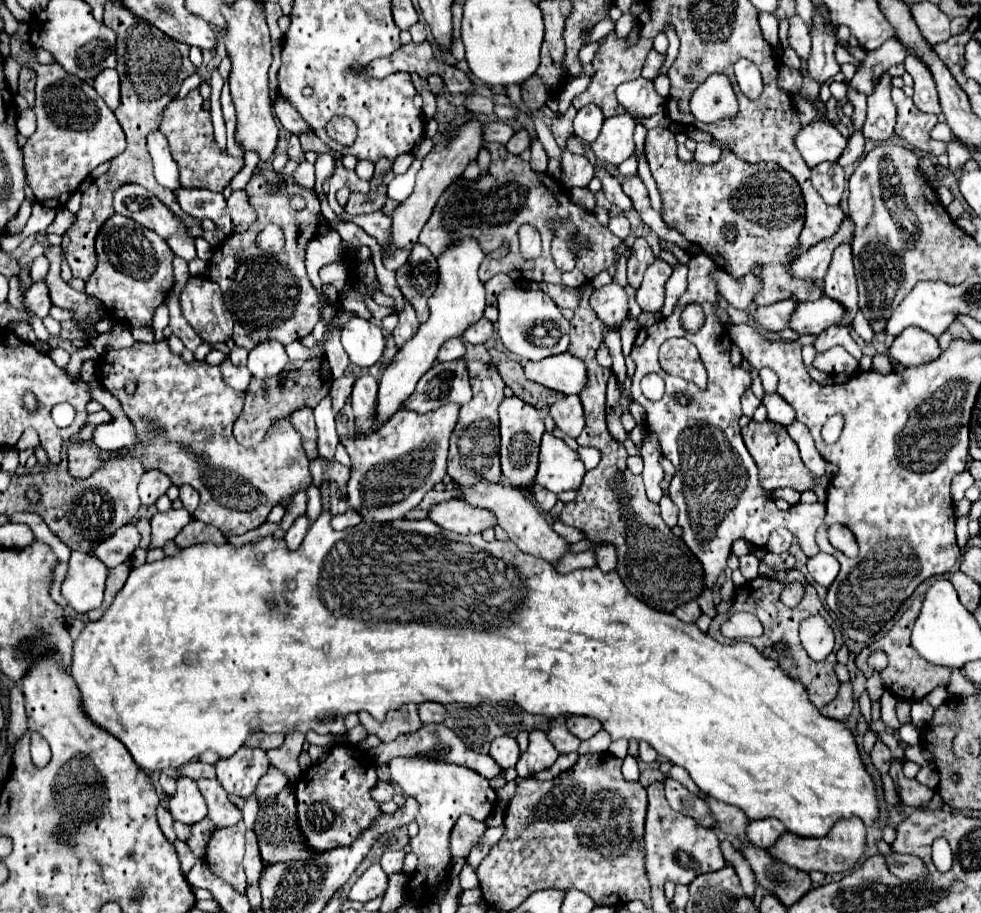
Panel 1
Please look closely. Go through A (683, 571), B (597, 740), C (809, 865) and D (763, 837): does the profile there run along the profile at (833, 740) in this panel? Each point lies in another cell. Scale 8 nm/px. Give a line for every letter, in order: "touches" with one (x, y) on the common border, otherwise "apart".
A: touches (637, 598)
B: touches (607, 733)
C: touches (830, 827)
D: touches (774, 818)

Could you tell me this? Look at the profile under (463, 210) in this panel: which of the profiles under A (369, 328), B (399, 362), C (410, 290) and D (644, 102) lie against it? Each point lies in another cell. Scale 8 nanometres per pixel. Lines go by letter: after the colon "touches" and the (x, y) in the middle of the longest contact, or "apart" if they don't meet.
A: apart
B: touches (480, 248)
C: touches (432, 253)
D: apart

